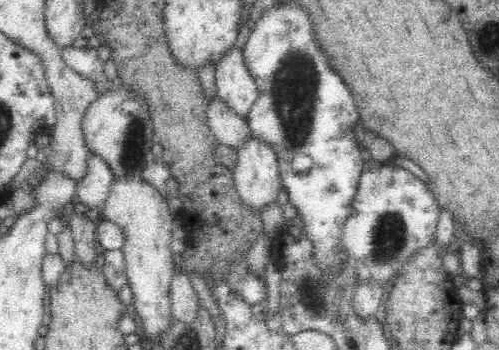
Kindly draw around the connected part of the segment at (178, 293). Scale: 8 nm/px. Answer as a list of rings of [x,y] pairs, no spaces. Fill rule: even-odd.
[[[180,269],[176,271],[169,289],[171,316],[175,320],[191,323],[196,316],[199,305],[198,295],[185,275]]]

